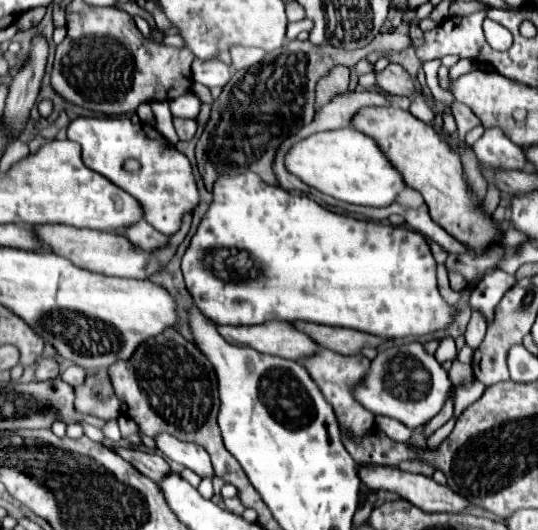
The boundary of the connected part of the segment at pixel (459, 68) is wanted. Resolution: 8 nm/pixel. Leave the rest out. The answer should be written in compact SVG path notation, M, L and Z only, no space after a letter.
M466 58L460 59L449 69L449 77L451 80L457 79L459 76L471 72L475 68L475 63L473 64L472 60Z

